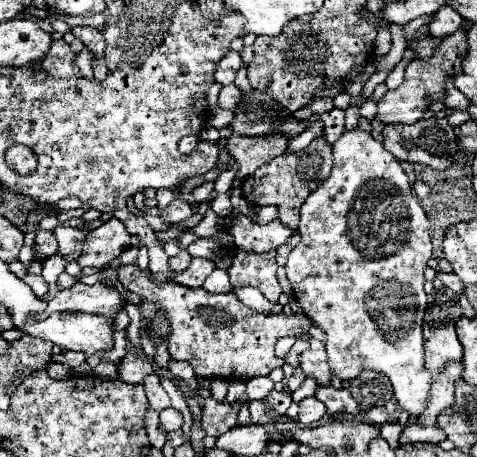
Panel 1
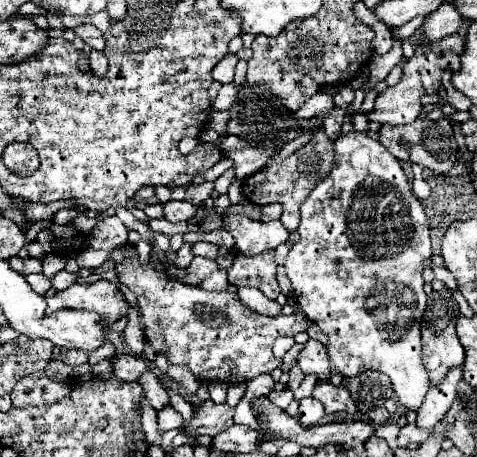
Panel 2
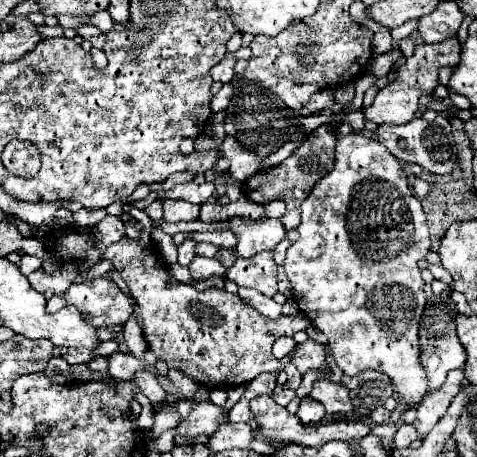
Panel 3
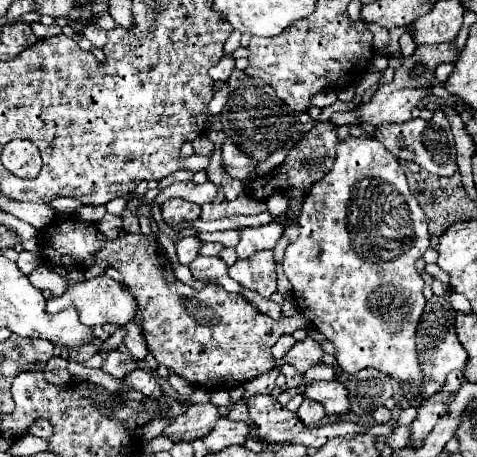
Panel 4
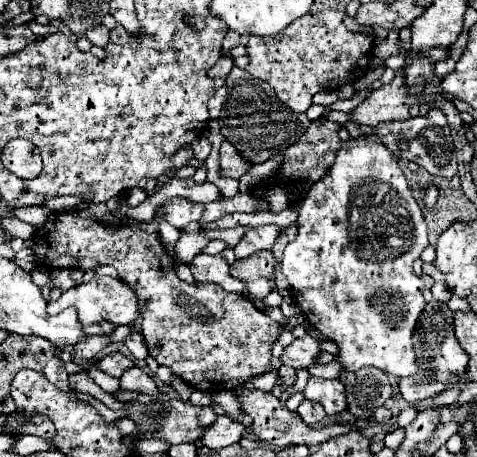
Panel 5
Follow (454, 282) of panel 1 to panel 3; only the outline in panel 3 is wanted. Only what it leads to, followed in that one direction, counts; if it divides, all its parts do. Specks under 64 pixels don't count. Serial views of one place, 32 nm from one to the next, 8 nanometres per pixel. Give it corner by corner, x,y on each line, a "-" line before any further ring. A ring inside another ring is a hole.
430,264
428,269
432,272
435,279
442,280
442,282
446,283
451,289
454,289
452,276
441,265

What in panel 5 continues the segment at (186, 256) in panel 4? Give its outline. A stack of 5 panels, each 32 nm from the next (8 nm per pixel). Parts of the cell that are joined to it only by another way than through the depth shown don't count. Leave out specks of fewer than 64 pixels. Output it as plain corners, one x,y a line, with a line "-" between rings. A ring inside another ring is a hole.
202,230
196,234
182,234
180,240
176,242
176,254
182,264
190,264
194,260
194,256
198,256
206,244
208,244
208,240
204,238

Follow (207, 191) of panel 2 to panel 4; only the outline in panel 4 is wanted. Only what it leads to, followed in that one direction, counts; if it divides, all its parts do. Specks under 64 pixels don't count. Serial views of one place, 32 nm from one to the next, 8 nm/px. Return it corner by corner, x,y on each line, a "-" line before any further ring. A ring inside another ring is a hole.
174,182
170,188
164,188
156,196
156,204
162,204
166,198
184,198
196,204
210,202
217,196
217,186
210,182
210,185
196,185
194,182

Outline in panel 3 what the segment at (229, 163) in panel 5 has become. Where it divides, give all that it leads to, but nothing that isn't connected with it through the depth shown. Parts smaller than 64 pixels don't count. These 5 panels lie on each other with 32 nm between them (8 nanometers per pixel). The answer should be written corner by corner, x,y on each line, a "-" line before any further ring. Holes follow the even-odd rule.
226,136
222,142
222,156
230,162
230,172
236,180
244,182
248,176
258,172
264,164
262,156
256,156
256,152
248,152
236,138

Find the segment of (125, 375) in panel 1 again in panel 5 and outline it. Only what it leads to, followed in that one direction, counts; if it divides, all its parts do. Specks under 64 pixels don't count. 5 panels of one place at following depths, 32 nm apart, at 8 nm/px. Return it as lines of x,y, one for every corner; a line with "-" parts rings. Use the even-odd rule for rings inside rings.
112,352
112,354
108,354
104,360
100,360
98,368
100,368
102,372
114,376
114,378
120,378
124,370
134,368
134,362
132,362
128,356
120,354
120,352

